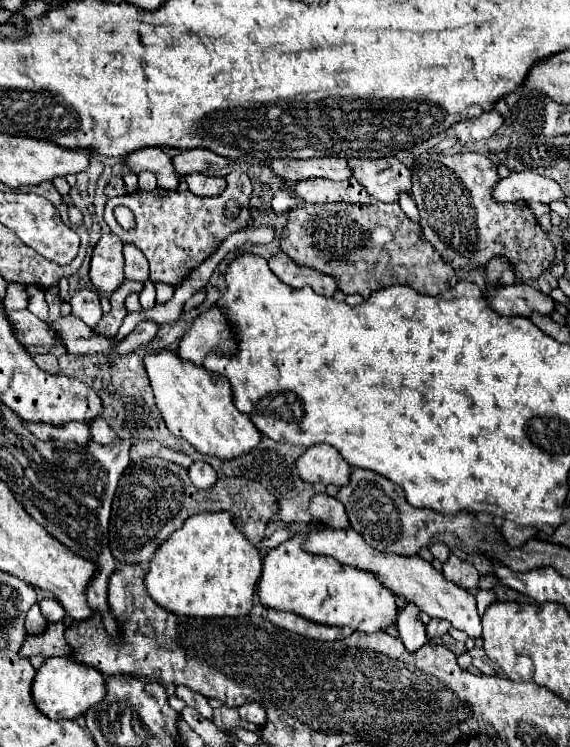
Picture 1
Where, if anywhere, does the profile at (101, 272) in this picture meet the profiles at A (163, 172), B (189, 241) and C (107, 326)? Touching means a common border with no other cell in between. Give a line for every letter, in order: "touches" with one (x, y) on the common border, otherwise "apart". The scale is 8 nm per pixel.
A: apart
B: touches (117, 236)
C: touches (118, 288)

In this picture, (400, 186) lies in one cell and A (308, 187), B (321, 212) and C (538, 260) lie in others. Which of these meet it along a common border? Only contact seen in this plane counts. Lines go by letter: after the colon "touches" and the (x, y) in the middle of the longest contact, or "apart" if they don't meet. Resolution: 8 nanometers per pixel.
A: touches (363, 186)
B: touches (384, 202)
C: touches (411, 177)

